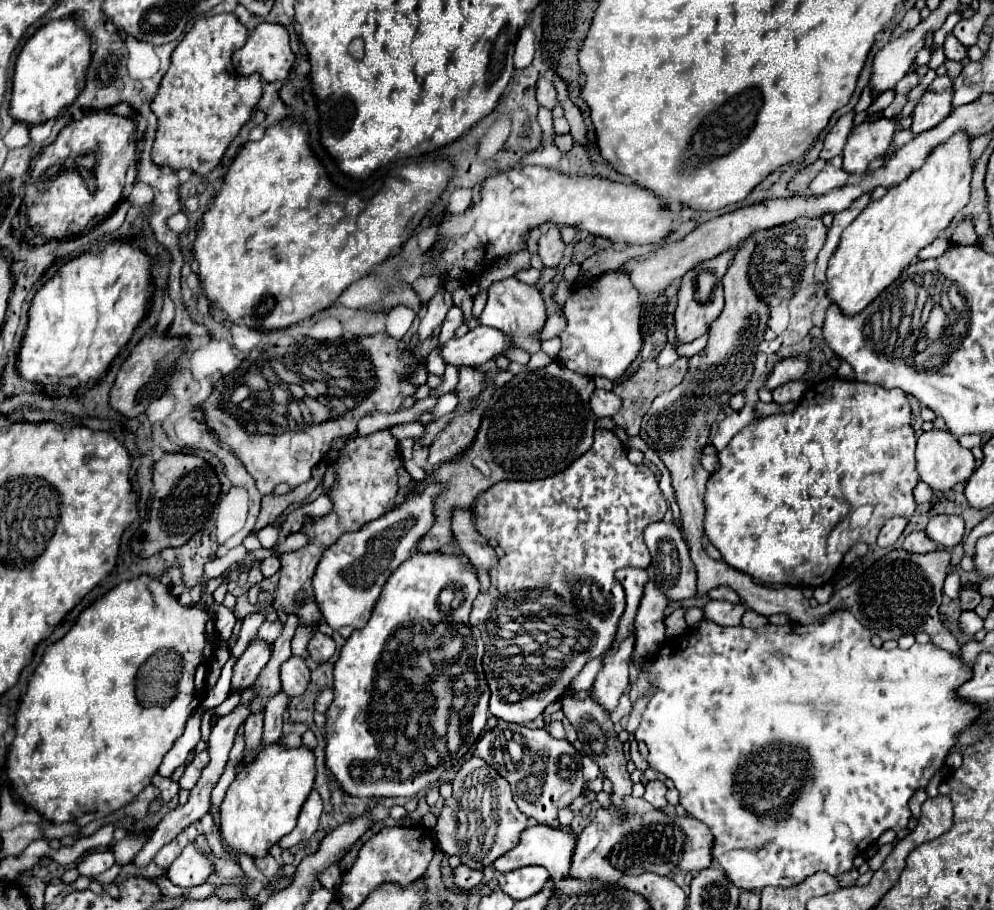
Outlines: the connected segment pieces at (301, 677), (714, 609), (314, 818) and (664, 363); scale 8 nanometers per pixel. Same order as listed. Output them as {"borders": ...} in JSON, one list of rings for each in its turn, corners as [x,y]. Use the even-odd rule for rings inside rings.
{"borders":[[[[290,657],[286,663],[280,667],[280,681],[282,681],[282,691],[288,697],[302,695],[310,683],[310,669],[306,667],[302,657]]],[[[708,601],[704,605],[704,617],[714,621],[722,627],[736,627],[742,621],[746,607],[742,603],[728,603],[728,601]]],[[[312,791],[308,795],[308,799],[304,801],[302,805],[302,811],[298,815],[298,823],[294,827],[292,833],[288,833],[284,839],[280,839],[280,847],[282,849],[290,849],[302,841],[308,841],[310,835],[316,831],[318,827],[318,819],[320,819],[320,813],[322,813],[322,799],[316,791]]],[[[666,345],[666,347],[662,349],[662,353],[656,357],[656,363],[658,363],[660,367],[670,367],[670,365],[672,365],[676,359],[678,359],[676,349],[674,349],[672,345]]]]}

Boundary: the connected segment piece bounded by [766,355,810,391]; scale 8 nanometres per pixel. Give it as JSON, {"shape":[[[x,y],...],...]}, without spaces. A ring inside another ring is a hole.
{"shape":[[[794,355],[794,357],[784,357],[776,363],[772,375],[766,381],[766,387],[772,391],[784,383],[790,381],[798,381],[806,375],[806,371],[810,369],[810,357],[808,355]]]}

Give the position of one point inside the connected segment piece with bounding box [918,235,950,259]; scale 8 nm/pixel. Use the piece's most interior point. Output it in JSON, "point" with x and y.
{"point":[935,249]}

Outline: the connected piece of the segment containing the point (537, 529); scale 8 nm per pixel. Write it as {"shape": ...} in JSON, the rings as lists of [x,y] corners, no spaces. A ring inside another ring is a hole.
{"shape":[[[596,429],[590,451],[580,455],[580,459],[576,459],[566,471],[534,481],[500,481],[474,501],[476,529],[484,537],[496,537],[505,554],[498,565],[488,571],[490,589],[486,593],[478,593],[472,605],[470,623],[484,631],[484,627],[488,627],[488,615],[492,615],[492,607],[496,607],[496,603],[502,607],[520,607],[520,603],[524,603],[524,615],[532,619],[532,635],[548,635],[548,643],[556,647],[556,671],[552,671],[552,683],[544,683],[536,695],[528,695],[528,699],[520,699],[520,703],[504,703],[504,699],[500,699],[500,691],[496,691],[496,683],[492,683],[490,713],[494,717],[522,725],[534,721],[550,703],[558,701],[566,693],[570,681],[590,659],[608,651],[626,605],[624,587],[616,581],[614,573],[628,565],[642,569],[650,565],[644,529],[650,523],[662,521],[664,513],[666,499],[654,473],[644,463],[630,463],[626,459],[626,447],[608,429]],[[578,581],[582,583],[582,589],[576,595],[574,585]]]}

